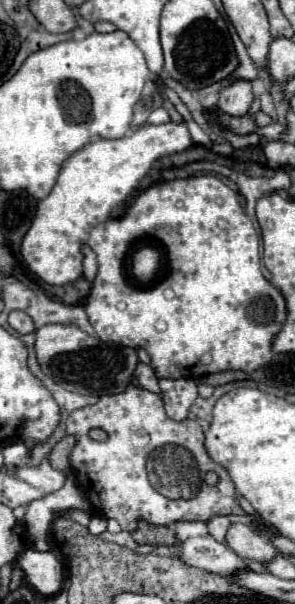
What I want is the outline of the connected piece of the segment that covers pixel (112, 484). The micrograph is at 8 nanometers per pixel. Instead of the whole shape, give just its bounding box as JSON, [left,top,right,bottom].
[66,385,240,531]

